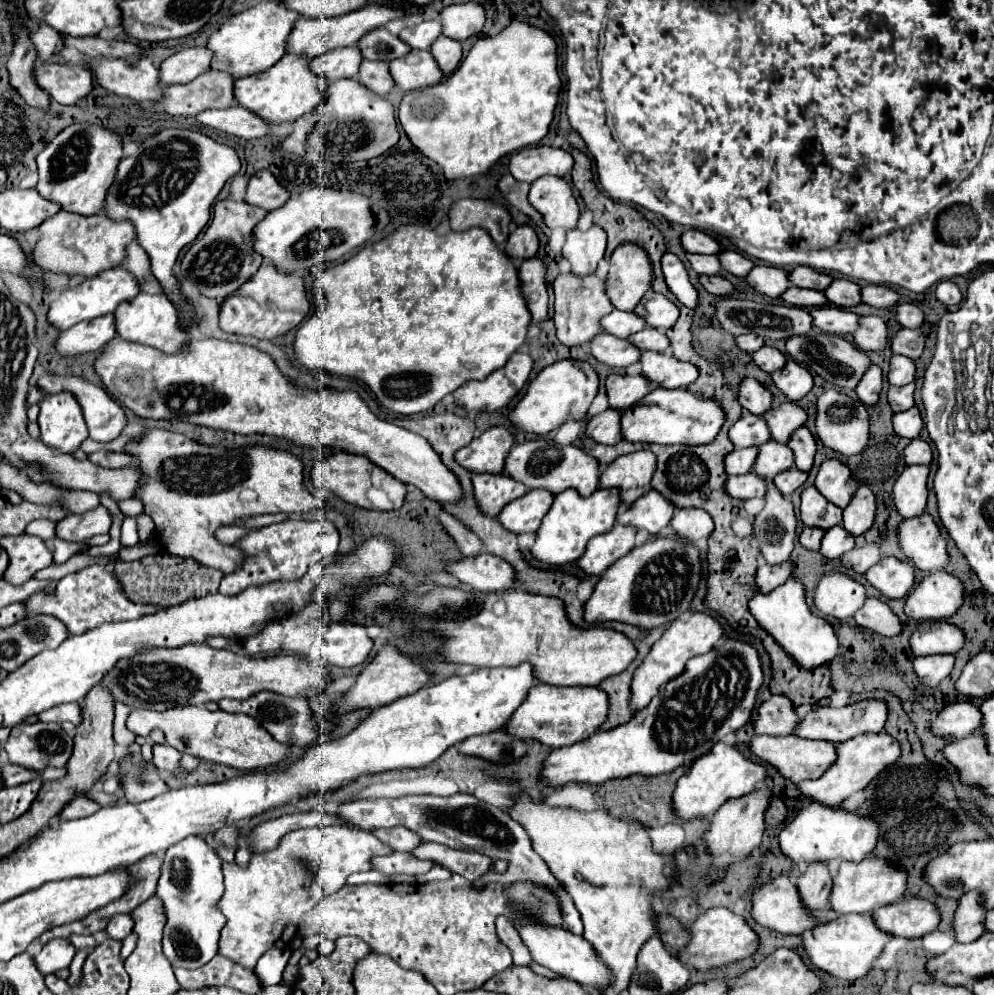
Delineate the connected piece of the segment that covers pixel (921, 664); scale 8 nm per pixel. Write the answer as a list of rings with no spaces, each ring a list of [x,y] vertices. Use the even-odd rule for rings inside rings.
[[[926,655],[914,659],[914,671],[924,685],[936,687],[942,679],[946,679],[954,669],[954,655]]]

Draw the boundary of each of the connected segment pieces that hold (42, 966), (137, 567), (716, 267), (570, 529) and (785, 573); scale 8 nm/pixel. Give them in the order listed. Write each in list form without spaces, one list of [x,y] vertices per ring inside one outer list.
[[[52,939],[48,941],[42,951],[36,955],[36,965],[42,975],[56,973],[60,969],[68,969],[76,955],[76,947],[68,939]]]
[[[168,553],[148,555],[132,563],[116,563],[114,575],[122,585],[124,595],[134,603],[150,603],[158,607],[170,607],[170,603],[182,603],[184,599],[192,599],[196,595],[210,595],[216,593],[222,581],[222,571],[204,567],[194,559],[172,557]]]
[[[688,253],[686,257],[698,275],[720,275],[722,273],[722,265],[720,265],[720,259],[716,259],[716,255],[692,255],[692,253]]]
[[[576,489],[562,491],[556,495],[550,511],[542,519],[542,525],[538,529],[536,543],[532,545],[532,555],[548,565],[560,567],[564,563],[572,563],[580,559],[580,555],[586,551],[586,545],[592,537],[600,533],[608,533],[616,523],[616,511],[622,503],[618,489],[598,489],[590,497],[582,497]]]
[[[762,557],[758,559],[756,585],[760,593],[774,591],[776,585],[782,585],[790,575],[792,575],[792,561],[786,561],[782,565],[768,565]]]

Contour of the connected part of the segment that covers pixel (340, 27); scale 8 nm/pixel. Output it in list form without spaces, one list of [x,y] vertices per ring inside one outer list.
[[[370,3],[362,9],[350,11],[348,15],[340,15],[332,19],[302,19],[300,17],[288,39],[288,53],[300,53],[300,55],[306,55],[308,59],[316,59],[316,55],[324,55],[324,51],[330,51],[332,47],[352,47],[368,31],[384,27],[392,19],[404,19],[406,15],[408,13],[402,7],[388,5],[388,3]]]

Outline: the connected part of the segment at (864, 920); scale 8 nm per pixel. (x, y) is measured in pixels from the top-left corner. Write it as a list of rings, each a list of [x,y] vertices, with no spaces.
[[[848,913],[838,915],[834,921],[818,925],[814,929],[808,929],[802,933],[802,947],[810,955],[810,961],[822,969],[828,971],[840,979],[858,979],[864,977],[878,957],[882,955],[886,943],[892,939],[886,931],[880,931],[876,925],[872,913]]]

